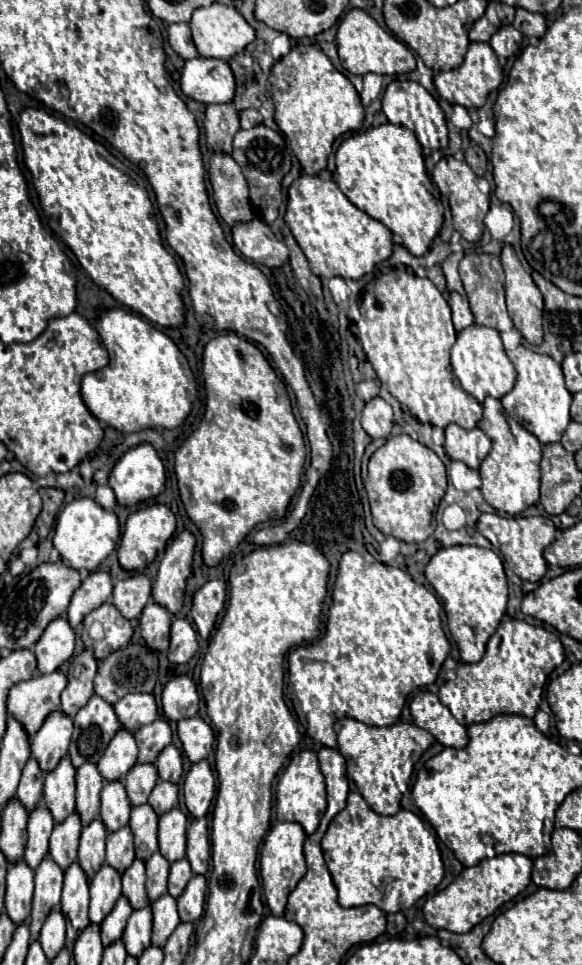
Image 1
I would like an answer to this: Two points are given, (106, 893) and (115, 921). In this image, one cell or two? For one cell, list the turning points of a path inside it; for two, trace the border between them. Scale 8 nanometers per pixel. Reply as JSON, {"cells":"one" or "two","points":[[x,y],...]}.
{"cells":"two","points":[[100,924],[103,922],[103,919],[105,919],[105,917],[111,912],[111,909],[114,909],[115,903],[119,900],[119,897],[122,894]]}

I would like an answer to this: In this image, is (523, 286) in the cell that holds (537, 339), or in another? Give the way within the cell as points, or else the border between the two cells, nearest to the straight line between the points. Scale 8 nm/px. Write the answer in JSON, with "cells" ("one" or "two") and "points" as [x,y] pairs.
{"cells":"one","points":[[533,334]]}

